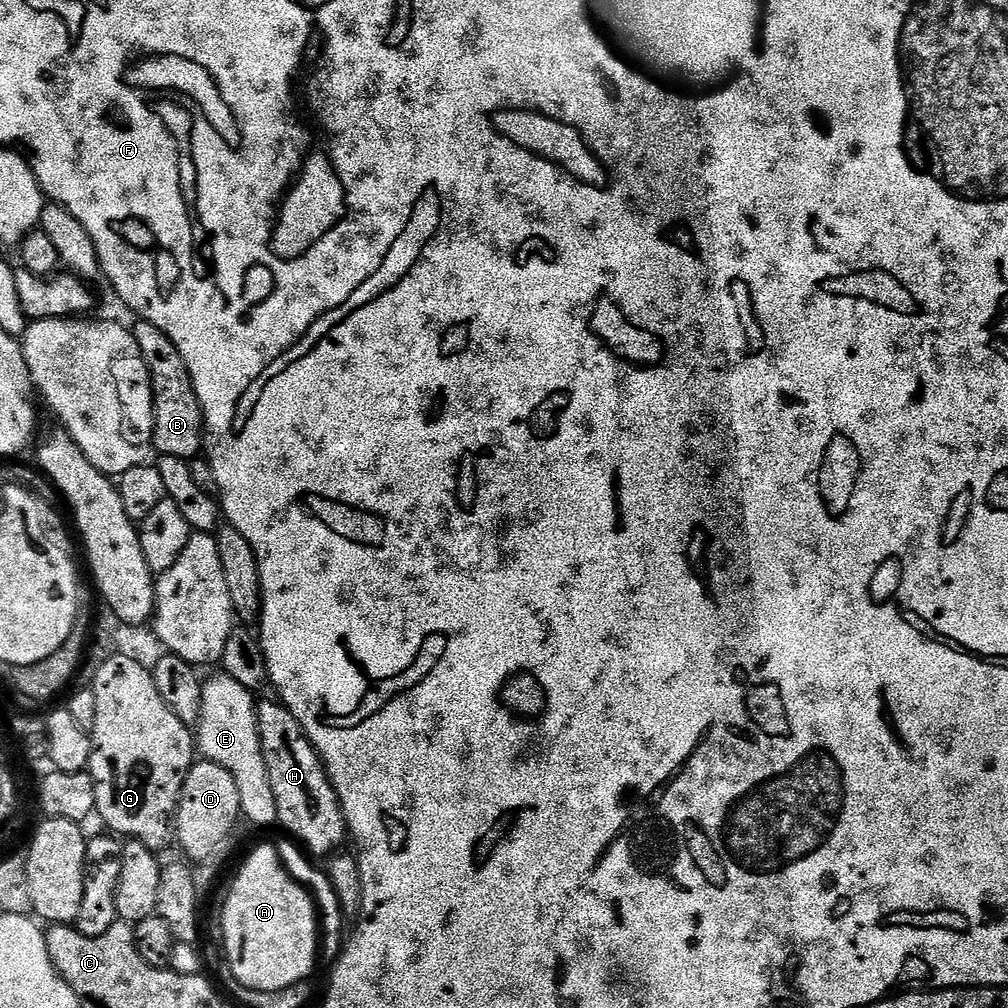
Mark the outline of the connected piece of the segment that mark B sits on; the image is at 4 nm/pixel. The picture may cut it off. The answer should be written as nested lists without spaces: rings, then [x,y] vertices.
[[[137,319],[135,323],[134,335],[138,350],[142,350],[142,358],[152,379],[152,448],[158,450],[160,456],[192,461],[201,455],[204,448],[204,412],[192,385],[190,370],[186,370],[186,362],[182,362],[178,346],[174,346],[174,342],[170,342],[170,338],[166,338],[158,326],[142,319]]]

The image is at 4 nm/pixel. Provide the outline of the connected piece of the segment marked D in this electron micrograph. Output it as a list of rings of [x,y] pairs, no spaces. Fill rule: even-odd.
[[[201,759],[193,763],[184,779],[180,791],[180,803],[176,806],[174,817],[174,840],[185,852],[189,861],[195,862],[206,858],[210,850],[221,847],[224,839],[236,828],[236,823],[241,823],[240,803],[238,802],[238,785],[234,778],[222,766],[211,764],[210,761]]]

